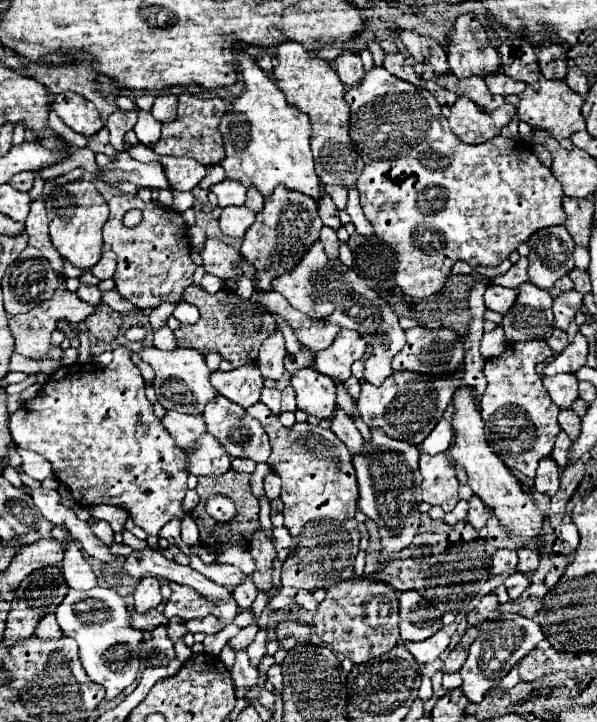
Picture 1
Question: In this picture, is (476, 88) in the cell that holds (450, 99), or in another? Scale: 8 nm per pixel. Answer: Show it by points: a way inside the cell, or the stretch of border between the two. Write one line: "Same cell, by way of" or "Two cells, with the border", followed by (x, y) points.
Two cells, with the border (425, 82), (435, 81), (438, 85), (440, 85), (440, 87), (444, 87), (444, 89), (455, 91), (456, 95), (459, 96)

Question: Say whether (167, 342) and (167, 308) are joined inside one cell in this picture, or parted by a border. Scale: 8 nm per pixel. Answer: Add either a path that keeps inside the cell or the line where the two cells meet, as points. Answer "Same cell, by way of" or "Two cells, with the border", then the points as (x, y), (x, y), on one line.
Two cells, with the border (153, 330), (159, 329), (160, 327), (166, 325)

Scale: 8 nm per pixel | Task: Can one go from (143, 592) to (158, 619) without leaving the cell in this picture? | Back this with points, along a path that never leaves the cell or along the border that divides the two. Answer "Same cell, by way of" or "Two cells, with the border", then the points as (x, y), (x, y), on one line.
Two cells, with the border (132, 608), (133, 610), (136, 610), (138, 613), (145, 613), (150, 609), (156, 608)

